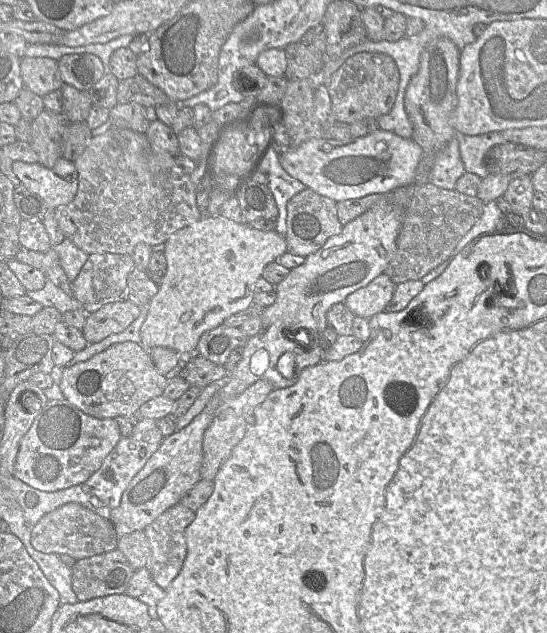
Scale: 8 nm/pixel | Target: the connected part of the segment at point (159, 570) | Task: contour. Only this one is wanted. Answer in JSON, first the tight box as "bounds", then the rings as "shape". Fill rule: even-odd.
{"bounds":[143,503,195,590],"shape":[[[178,503],[167,509],[143,529],[151,550],[150,558],[145,567],[149,570],[153,581],[164,590],[170,586],[183,566],[187,554],[185,530],[194,519],[195,512]]]}

